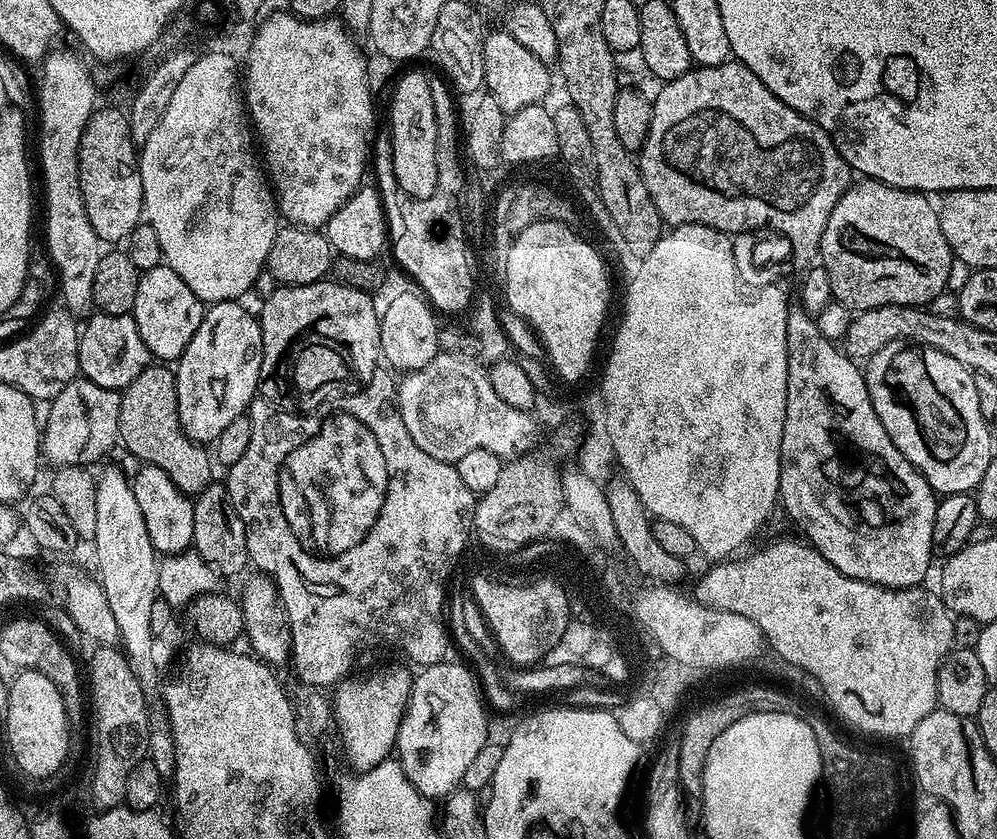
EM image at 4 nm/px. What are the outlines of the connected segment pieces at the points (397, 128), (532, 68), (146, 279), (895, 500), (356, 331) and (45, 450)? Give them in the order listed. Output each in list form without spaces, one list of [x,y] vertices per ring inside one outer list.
[[[408,72],[392,92],[392,109],[388,112],[392,141],[392,169],[397,189],[414,200],[425,200],[438,186],[436,161],[436,119],[434,102],[430,98],[430,82],[425,73]]]
[[[507,30],[500,32],[489,31],[484,38],[484,88],[493,96],[494,101],[502,106],[502,110],[506,114],[517,112],[526,106],[534,106],[535,104],[544,104],[547,101],[548,91],[552,88],[552,76],[549,65],[538,62],[538,58],[534,58],[534,54],[530,54],[530,50],[526,50],[526,46],[522,46],[522,42],[518,42],[518,38],[514,38]]]
[[[161,266],[141,275],[138,298],[134,298],[130,315],[134,318],[138,334],[142,334],[142,342],[146,342],[149,353],[157,361],[176,362],[186,350],[186,346],[190,346],[190,338],[194,338],[194,330],[198,330],[205,311],[205,301],[197,298],[194,290],[190,290],[186,282],[182,282],[176,271]]]
[[[792,306],[788,309],[788,317],[786,318],[786,350],[788,351],[788,393],[786,394],[786,422],[782,426],[782,442],[780,443],[780,498],[779,503],[782,508],[788,511],[788,516],[805,532],[807,543],[817,548],[826,558],[826,562],[830,562],[842,574],[846,574],[855,580],[865,580],[867,584],[880,584],[883,588],[914,588],[925,583],[924,575],[928,572],[928,567],[934,561],[934,553],[932,551],[932,539],[934,538],[934,516],[936,514],[936,506],[938,503],[937,493],[933,492],[932,487],[926,482],[926,478],[918,471],[915,466],[907,460],[905,456],[898,450],[898,446],[894,446],[894,442],[890,438],[890,434],[886,434],[886,430],[882,426],[882,422],[878,418],[878,414],[874,410],[874,406],[870,402],[870,394],[868,393],[868,383],[864,381],[864,372],[861,365],[855,360],[851,360],[844,355],[843,351],[833,341],[827,340],[822,334],[822,330],[818,330],[816,321],[804,308]]]
[[[321,282],[293,288],[277,287],[276,292],[267,296],[263,301],[264,309],[258,312],[262,330],[261,373],[265,377],[274,375],[276,367],[278,367],[278,372],[282,361],[301,337],[317,336],[323,338],[325,342],[330,342],[341,356],[347,358],[357,377],[372,376],[374,370],[381,367],[382,364],[380,354],[381,313],[372,305],[372,300],[373,297],[367,292],[359,292],[350,286],[335,282]]]
[[[77,378],[67,384],[62,394],[47,405],[48,417],[42,420],[42,456],[52,466],[78,464],[92,466],[95,460],[109,455],[120,439],[118,410],[120,392]]]

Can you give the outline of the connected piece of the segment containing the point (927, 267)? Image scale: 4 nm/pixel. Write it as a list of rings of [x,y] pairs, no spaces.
[[[860,178],[857,181],[857,184],[856,181],[849,183],[848,189],[842,194],[842,198],[838,198],[838,202],[830,214],[830,222],[826,222],[826,230],[822,234],[822,242],[820,243],[819,259],[822,261],[822,267],[826,270],[826,274],[830,274],[830,286],[835,303],[846,306],[853,313],[865,312],[871,308],[886,306],[887,304],[928,306],[934,298],[946,291],[950,278],[950,266],[954,259],[952,248],[946,242],[946,234],[942,234],[937,205],[933,201],[931,204],[928,201],[931,199],[923,192],[911,192],[905,188],[895,188],[889,184],[884,184],[880,180]]]

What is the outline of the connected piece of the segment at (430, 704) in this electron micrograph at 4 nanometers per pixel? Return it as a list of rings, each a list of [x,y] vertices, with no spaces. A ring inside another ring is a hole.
[[[452,663],[427,665],[421,671],[424,673],[413,679],[412,699],[404,711],[394,749],[406,778],[429,798],[449,796],[461,787],[460,779],[471,770],[488,740],[481,685],[473,670]]]

